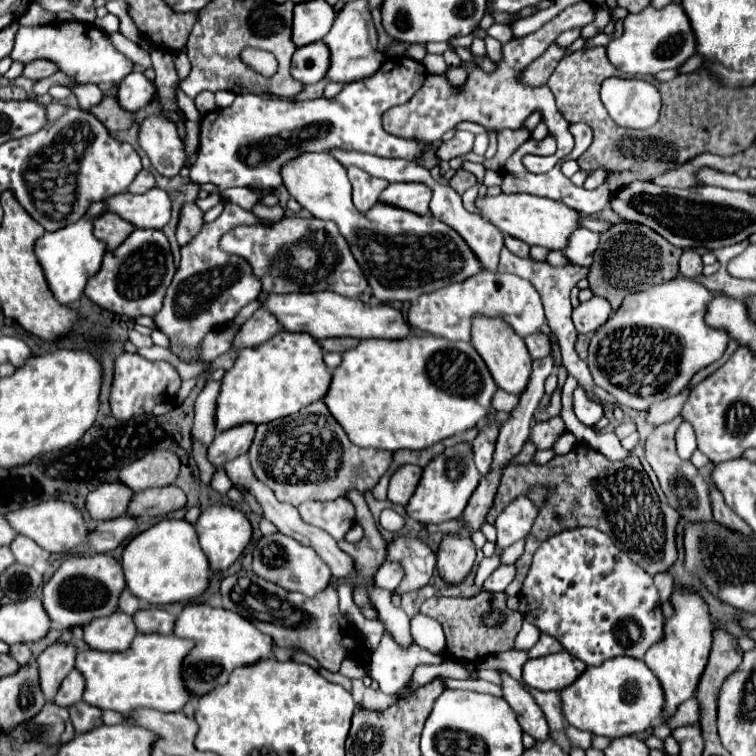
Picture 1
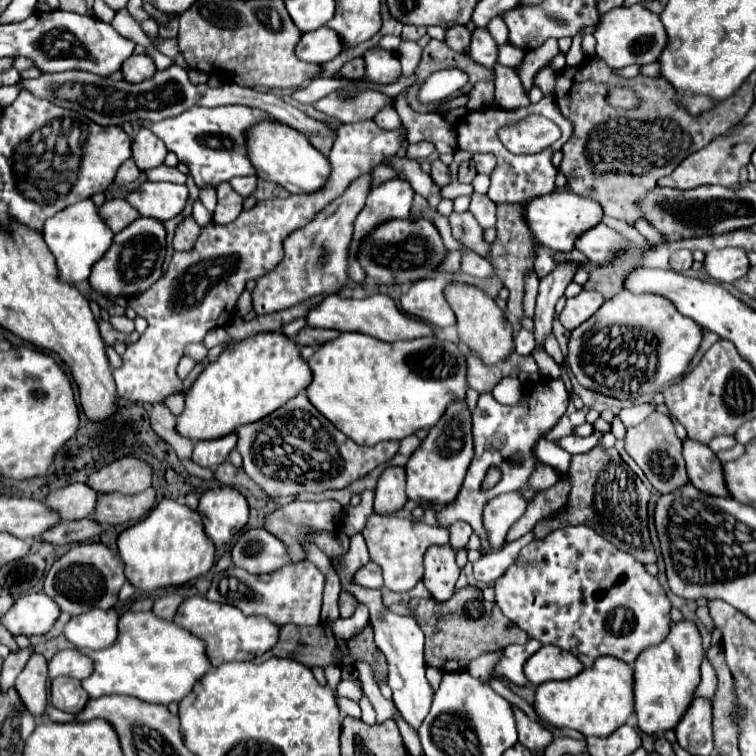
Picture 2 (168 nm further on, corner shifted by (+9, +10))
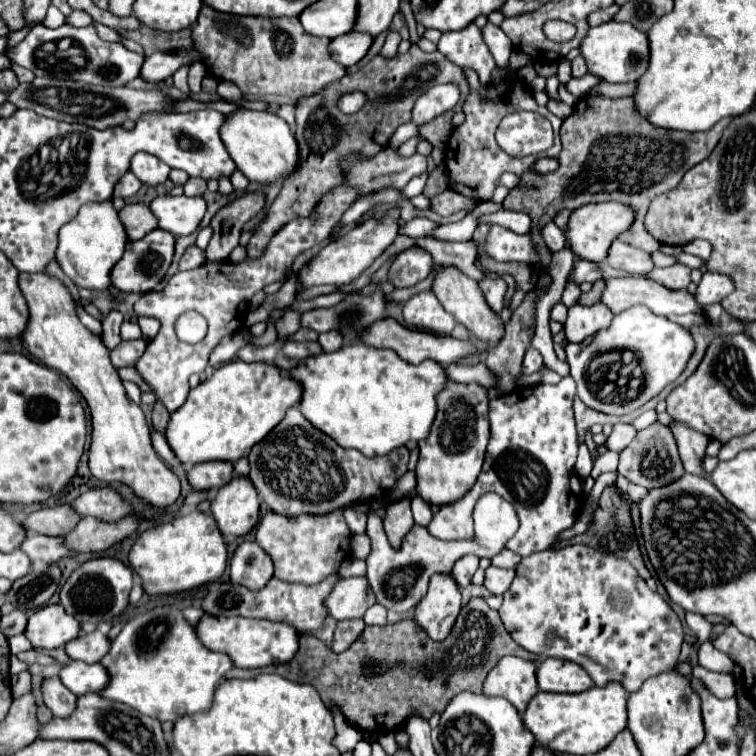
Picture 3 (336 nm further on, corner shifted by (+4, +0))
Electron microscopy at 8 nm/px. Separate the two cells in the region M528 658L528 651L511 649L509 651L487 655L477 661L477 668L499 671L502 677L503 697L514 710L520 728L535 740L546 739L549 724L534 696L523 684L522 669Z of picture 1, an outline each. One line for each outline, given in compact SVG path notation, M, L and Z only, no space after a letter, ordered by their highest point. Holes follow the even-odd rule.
M511 649L509 651L487 655L477 661L477 668L493 669L495 671L506 671L513 679L523 683L522 669L528 658L528 651Z
M506 671L499 673L502 677L500 687L504 693L503 697L514 710L520 728L537 741L546 739L549 734L549 724L527 686L517 679L513 679Z

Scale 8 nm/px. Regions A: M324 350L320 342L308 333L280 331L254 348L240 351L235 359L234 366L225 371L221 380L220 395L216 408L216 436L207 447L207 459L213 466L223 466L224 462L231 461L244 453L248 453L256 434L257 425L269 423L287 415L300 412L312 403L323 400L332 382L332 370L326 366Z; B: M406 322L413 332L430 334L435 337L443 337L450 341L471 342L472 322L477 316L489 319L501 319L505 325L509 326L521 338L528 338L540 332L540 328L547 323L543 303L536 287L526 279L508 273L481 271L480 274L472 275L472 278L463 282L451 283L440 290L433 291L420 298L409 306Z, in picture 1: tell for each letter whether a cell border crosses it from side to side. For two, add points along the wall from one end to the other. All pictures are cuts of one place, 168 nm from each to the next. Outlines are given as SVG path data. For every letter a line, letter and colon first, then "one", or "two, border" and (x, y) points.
A: two, border (256, 425), (248, 421), (235, 424), (217, 432)
B: one

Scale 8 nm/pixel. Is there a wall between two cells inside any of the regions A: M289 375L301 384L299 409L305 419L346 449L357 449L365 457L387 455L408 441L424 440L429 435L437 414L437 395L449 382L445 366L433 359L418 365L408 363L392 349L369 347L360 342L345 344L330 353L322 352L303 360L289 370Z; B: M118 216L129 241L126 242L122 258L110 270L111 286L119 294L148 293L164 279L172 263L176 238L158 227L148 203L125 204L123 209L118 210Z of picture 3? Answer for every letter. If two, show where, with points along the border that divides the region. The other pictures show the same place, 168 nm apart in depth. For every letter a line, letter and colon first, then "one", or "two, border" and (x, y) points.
A: one
B: two, border (157, 227), (146, 232), (139, 239), (129, 241)

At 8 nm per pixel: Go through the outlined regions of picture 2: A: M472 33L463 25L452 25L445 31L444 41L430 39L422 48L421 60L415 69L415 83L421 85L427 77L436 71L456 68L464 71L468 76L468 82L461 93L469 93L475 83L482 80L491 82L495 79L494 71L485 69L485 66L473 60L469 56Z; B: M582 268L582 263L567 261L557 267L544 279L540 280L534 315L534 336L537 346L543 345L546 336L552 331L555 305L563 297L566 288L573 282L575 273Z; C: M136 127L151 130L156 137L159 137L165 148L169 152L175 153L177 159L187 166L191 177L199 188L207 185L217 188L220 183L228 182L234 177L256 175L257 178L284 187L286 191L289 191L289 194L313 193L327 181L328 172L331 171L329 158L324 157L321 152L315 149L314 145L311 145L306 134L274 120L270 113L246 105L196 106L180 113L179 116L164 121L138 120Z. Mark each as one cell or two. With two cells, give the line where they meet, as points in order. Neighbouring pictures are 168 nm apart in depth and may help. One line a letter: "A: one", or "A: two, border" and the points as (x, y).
A: two, border (443, 42), (459, 53), (468, 54)
B: one
C: two, border (273, 120), (261, 120), (253, 124), (244, 133), (246, 156), (256, 174)

